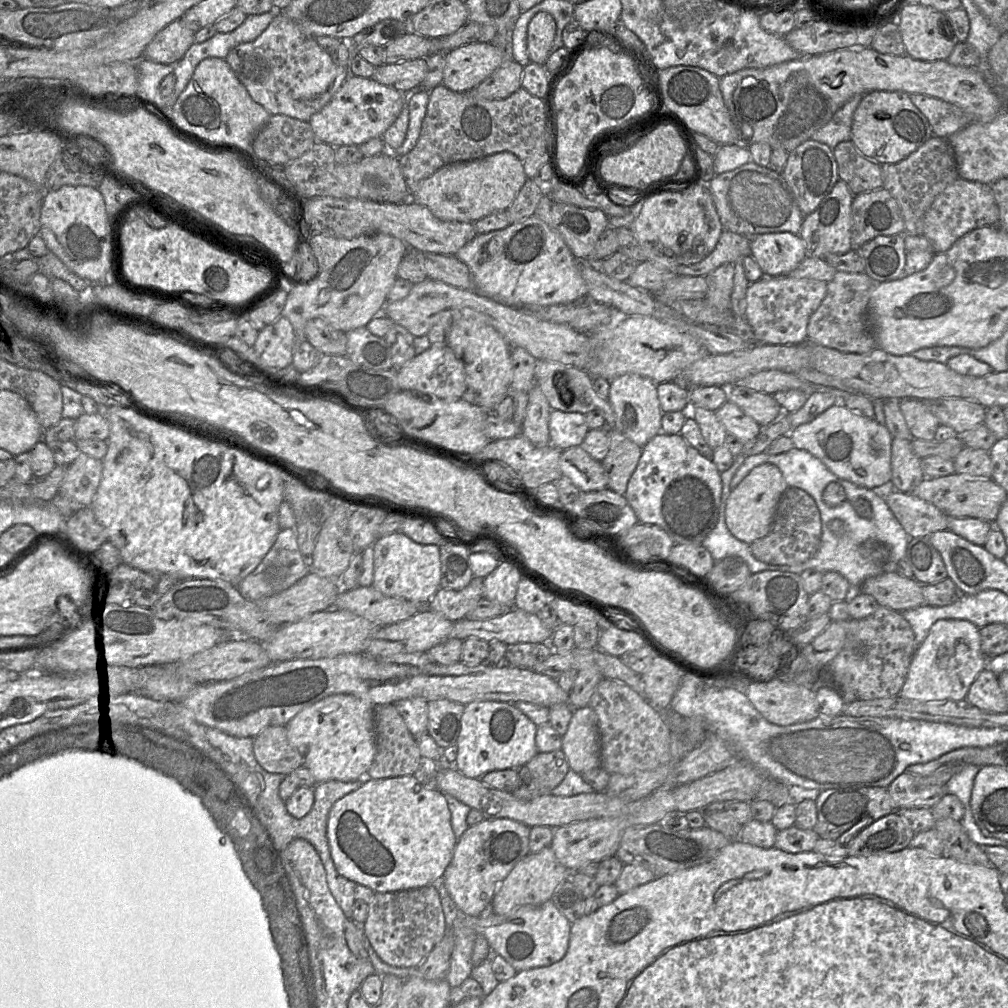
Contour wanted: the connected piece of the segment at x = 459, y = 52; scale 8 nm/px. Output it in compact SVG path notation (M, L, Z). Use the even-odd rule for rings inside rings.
M469 43L444 54L442 84L459 93L475 88L507 59L505 52L492 43Z

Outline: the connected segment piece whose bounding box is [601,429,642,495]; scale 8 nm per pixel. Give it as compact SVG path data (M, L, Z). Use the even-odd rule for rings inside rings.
M609 429L609 450L601 461L608 477L608 488L624 495L635 471L642 448L614 429Z

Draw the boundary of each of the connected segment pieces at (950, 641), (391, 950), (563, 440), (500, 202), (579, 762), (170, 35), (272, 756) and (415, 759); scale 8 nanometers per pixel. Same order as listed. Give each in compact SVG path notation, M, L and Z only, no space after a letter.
M938 620L917 647L898 695L919 702L962 701L977 675L986 668L986 662L977 626L966 620Z
M434 885L401 890L398 892L375 892L368 903L368 916L363 932L380 959L395 967L417 968L447 931L439 893Z
M551 410L548 430L550 444L561 451L580 446L590 429L585 414Z
M496 152L443 166L420 183L410 200L426 206L440 220L474 223L493 212L506 210L527 179L516 155Z
M587 706L573 711L568 730L562 737L561 751L565 754L570 769L578 774L600 767L598 719L590 707Z
M180 19L175 20L155 35L146 46L142 58L174 65L194 43L194 34Z
M270 726L253 740L254 756L270 773L289 775L303 766L303 758L288 742L286 726Z
M389 704L376 707L374 712L376 755L367 772L370 779L390 778L414 775L424 764L417 739L411 734L407 725L396 709Z

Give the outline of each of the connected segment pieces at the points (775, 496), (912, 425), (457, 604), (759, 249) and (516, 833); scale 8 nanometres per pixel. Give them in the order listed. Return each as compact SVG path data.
M761 464L732 489L725 503L725 522L730 533L738 540L751 545L765 537L771 530L777 505L788 485L779 470L773 464Z
M901 399L899 407L914 439L934 440L940 421L920 399Z
M473 577L461 590L439 588L426 607L456 622L467 617L482 597L483 578Z
M775 232L750 238L750 255L765 276L785 276L798 267L807 256L804 240L799 234Z
M484 819L482 822L468 827L457 841L453 858L444 875L444 884L460 911L477 917L490 909L493 897L499 885L508 876L513 867L530 854L530 827L511 819Z

